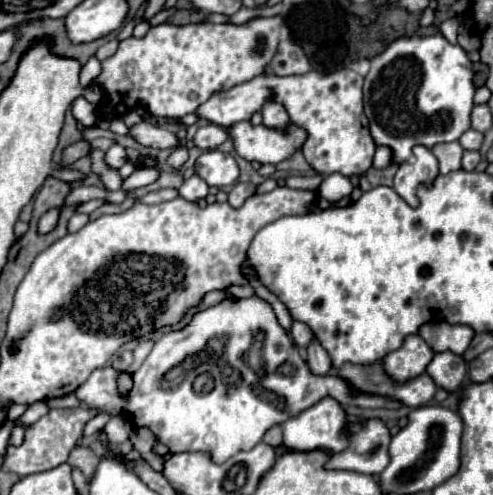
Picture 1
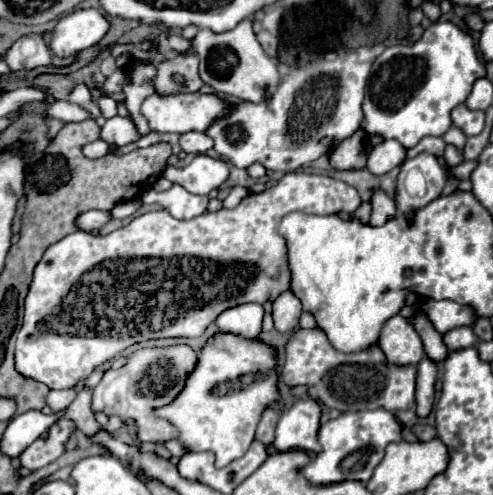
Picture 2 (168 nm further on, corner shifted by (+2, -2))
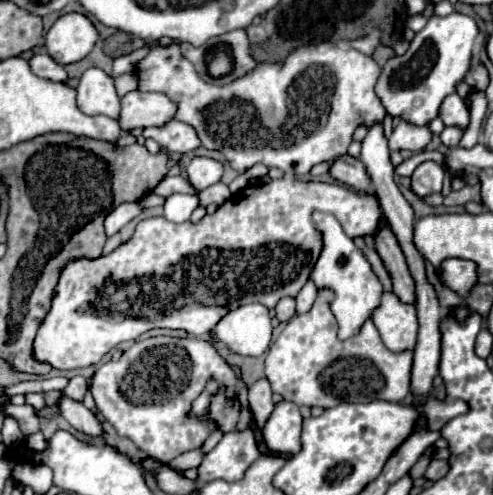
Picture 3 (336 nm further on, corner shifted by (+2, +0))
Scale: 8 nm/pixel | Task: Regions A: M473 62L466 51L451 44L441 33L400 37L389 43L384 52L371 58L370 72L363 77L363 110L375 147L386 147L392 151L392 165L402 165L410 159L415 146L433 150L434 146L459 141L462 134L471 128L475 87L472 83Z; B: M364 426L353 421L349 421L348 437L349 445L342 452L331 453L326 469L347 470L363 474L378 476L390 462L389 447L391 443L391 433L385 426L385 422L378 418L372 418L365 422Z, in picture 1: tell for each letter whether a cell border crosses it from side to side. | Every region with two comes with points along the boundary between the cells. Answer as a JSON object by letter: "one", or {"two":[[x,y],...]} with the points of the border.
{"A":"one","B":"one"}

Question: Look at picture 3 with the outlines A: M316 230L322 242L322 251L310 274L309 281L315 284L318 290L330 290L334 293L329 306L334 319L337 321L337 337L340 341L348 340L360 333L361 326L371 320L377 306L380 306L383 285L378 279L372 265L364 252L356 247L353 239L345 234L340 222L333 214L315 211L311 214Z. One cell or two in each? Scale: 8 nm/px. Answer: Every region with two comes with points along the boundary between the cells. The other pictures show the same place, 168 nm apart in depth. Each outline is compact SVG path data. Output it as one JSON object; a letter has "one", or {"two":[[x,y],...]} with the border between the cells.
{"A":"one"}

